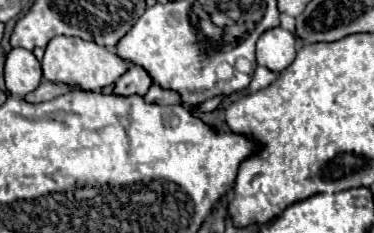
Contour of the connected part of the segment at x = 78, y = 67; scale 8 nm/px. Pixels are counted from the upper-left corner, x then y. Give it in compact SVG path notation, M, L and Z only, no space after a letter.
M55 36L47 44L41 66L43 66L45 80L75 84L83 90L93 90L93 92L99 92L105 86L115 84L129 68L127 62L119 54L109 52L105 46L99 46L99 44L87 42L87 40L79 40L79 38L69 38L69 36Z

